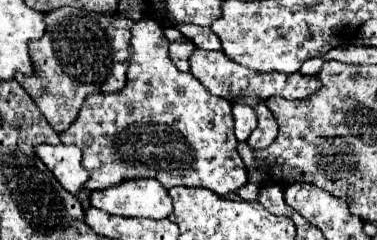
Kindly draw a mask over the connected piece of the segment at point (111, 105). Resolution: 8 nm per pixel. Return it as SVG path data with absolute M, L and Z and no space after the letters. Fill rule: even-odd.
M136 22L132 28L130 50L132 54L126 88L116 94L90 96L76 122L60 134L62 144L76 144L82 148L82 164L90 172L88 190L110 188L136 178L156 178L168 190L172 186L200 186L212 190L218 196L228 196L242 188L248 180L248 174L242 158L236 152L238 140L234 136L230 102L212 96L196 78L192 78L190 72L180 72L176 66L172 66L168 48L164 44L164 32L158 22Z

